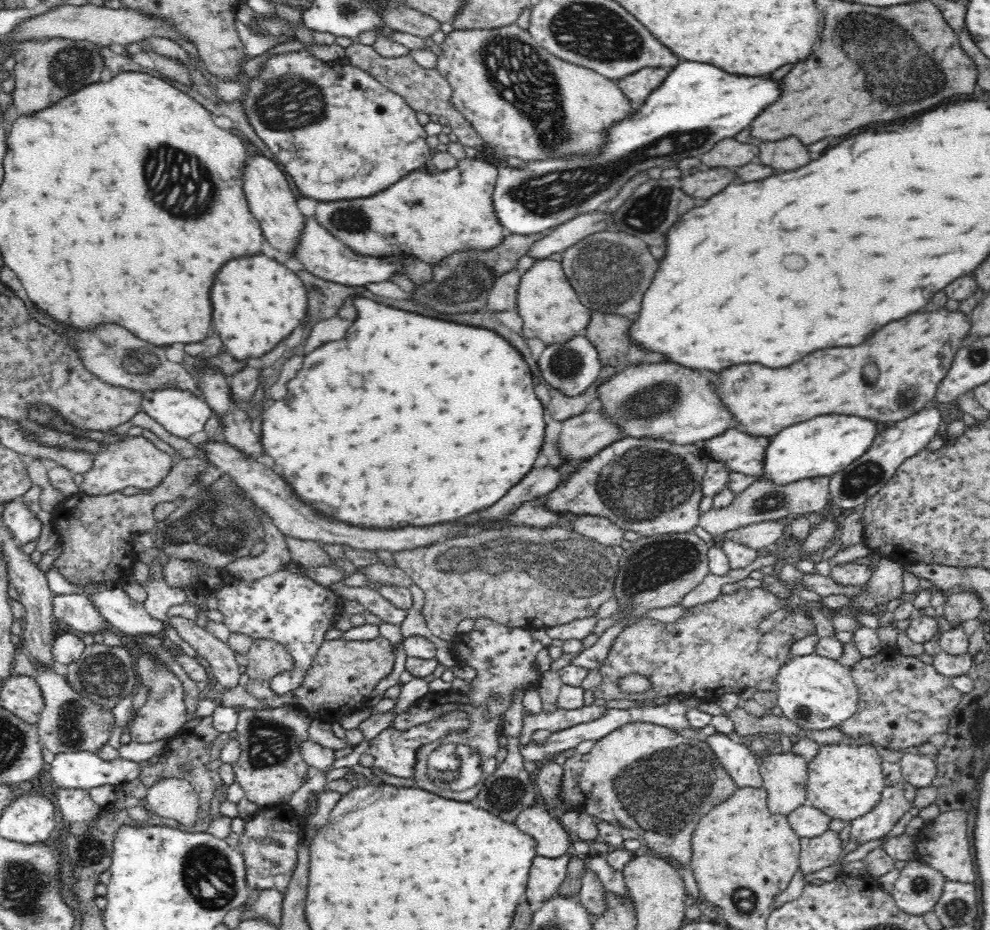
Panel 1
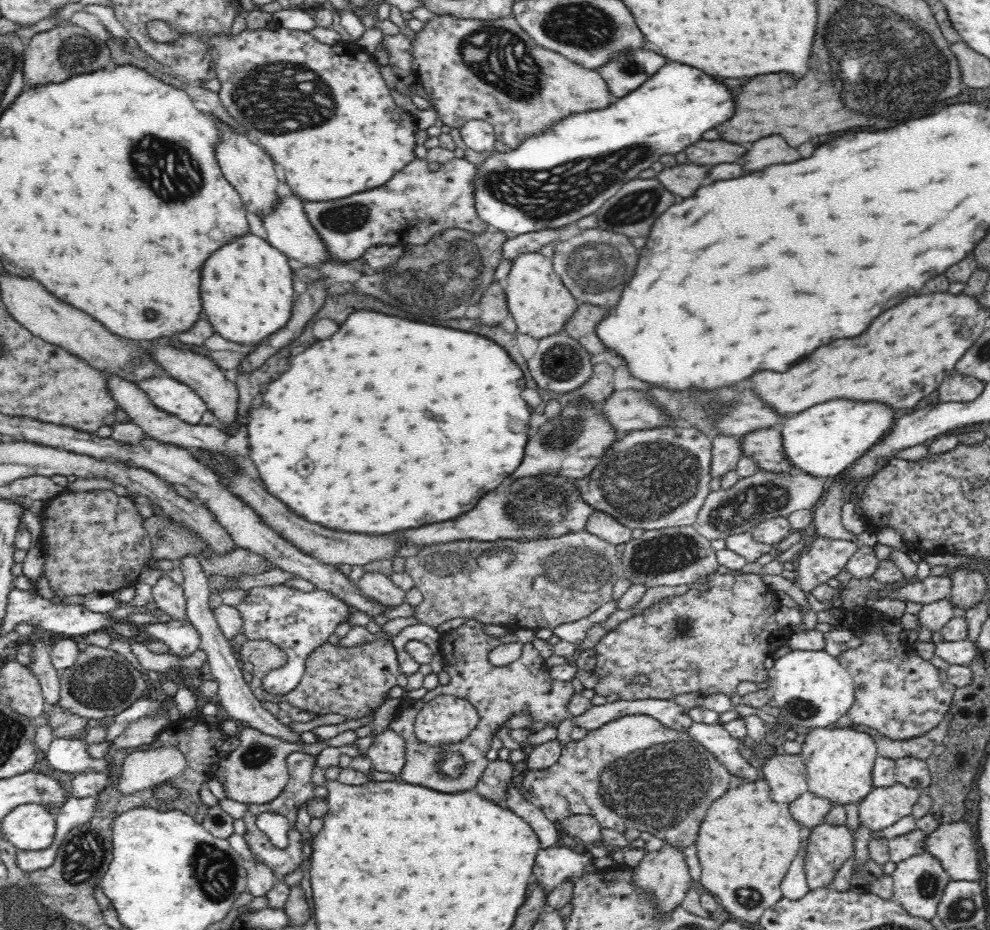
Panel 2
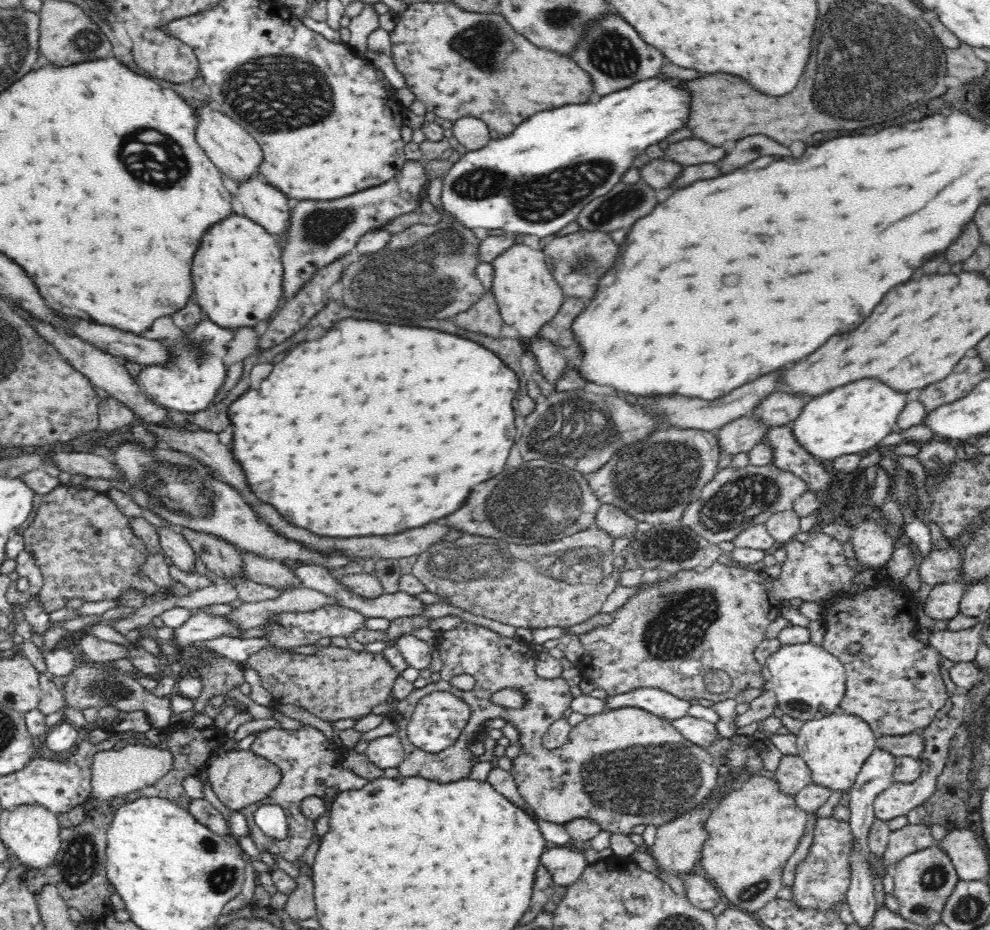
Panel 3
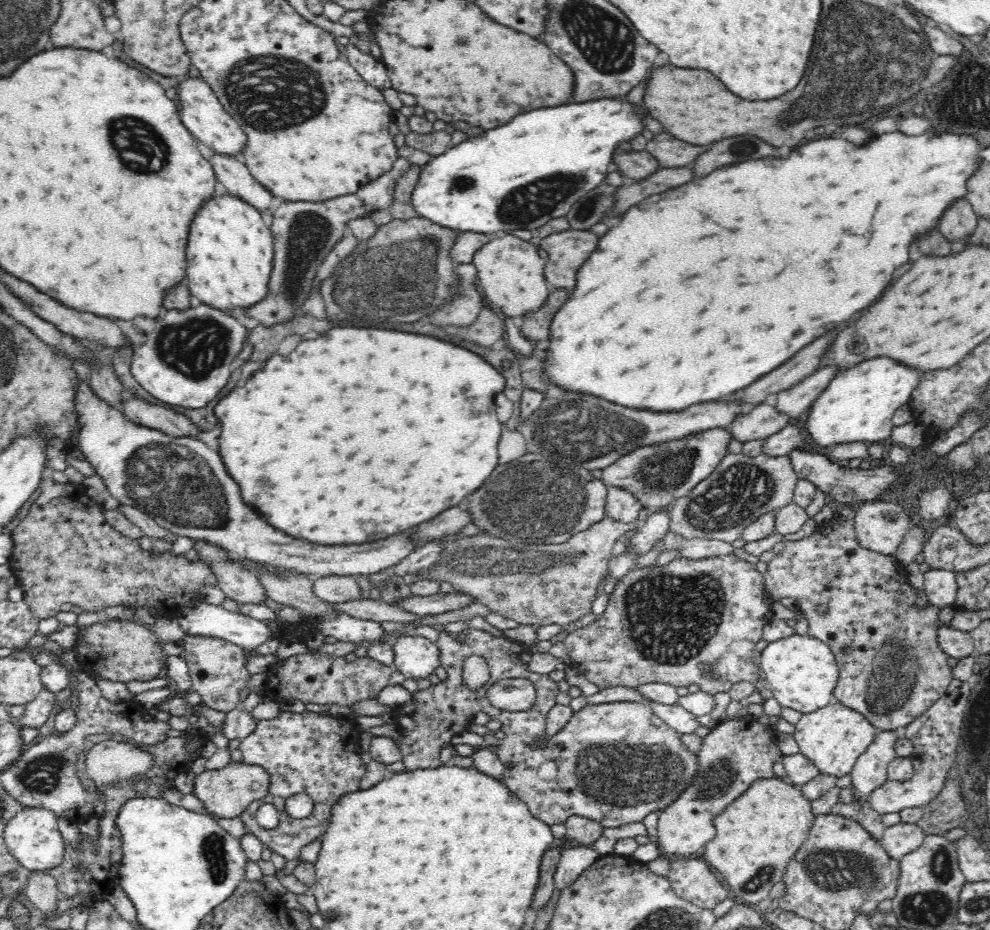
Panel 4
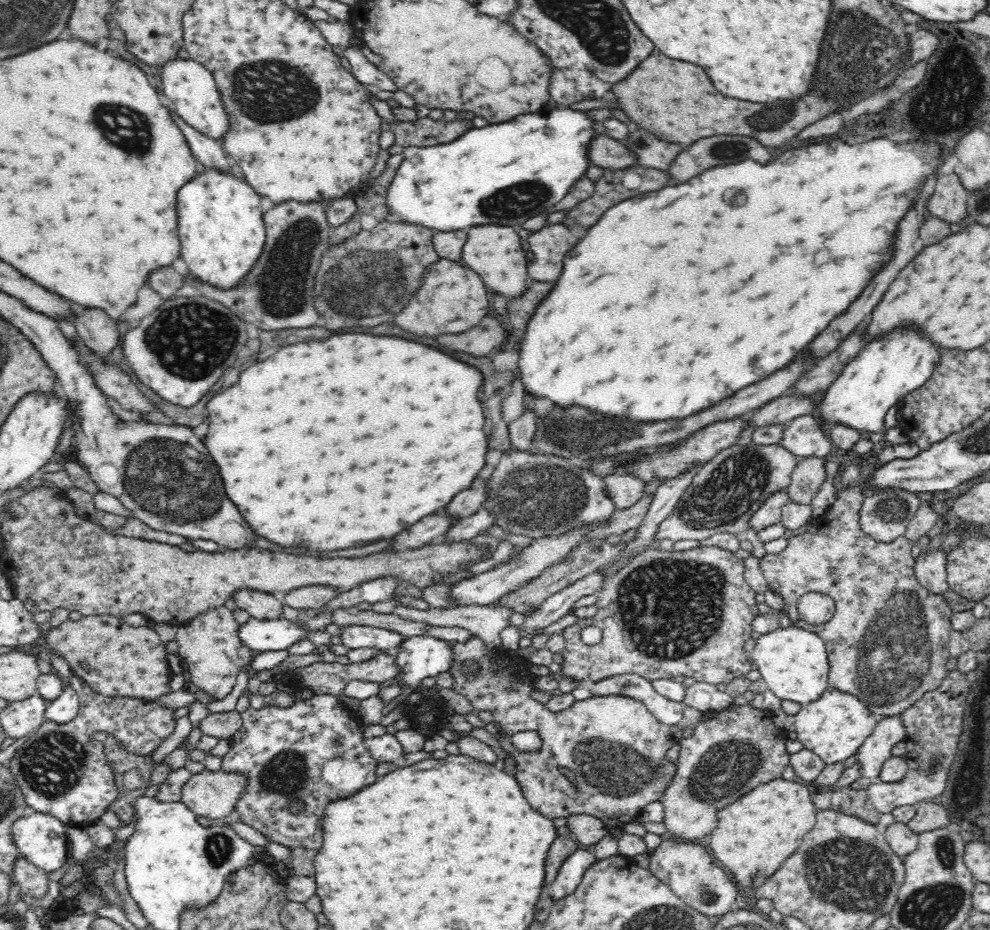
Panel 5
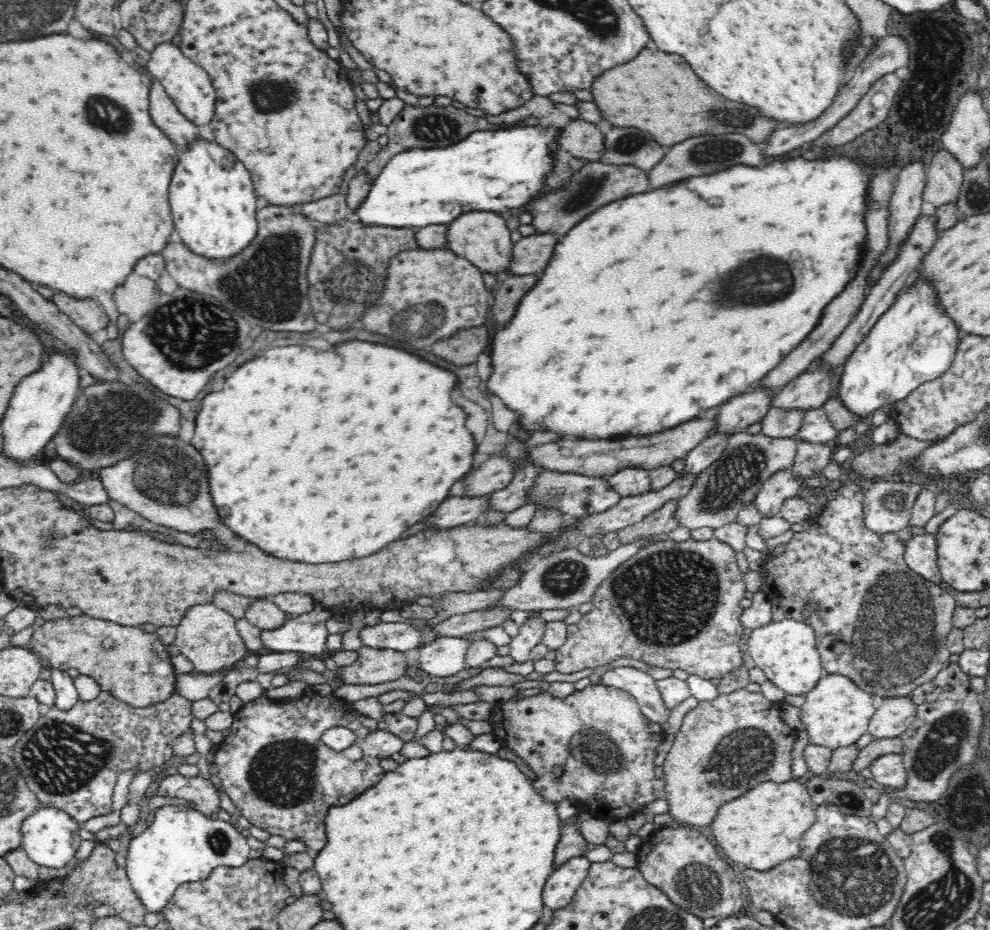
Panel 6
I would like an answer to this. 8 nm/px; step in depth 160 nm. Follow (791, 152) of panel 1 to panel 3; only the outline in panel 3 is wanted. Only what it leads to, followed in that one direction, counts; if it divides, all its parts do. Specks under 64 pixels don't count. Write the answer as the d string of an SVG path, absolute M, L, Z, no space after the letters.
M748 136L740 142L736 142L734 150L726 154L726 158L720 162L722 172L734 172L736 168L754 162L760 156L788 156L790 150L776 140L768 136Z

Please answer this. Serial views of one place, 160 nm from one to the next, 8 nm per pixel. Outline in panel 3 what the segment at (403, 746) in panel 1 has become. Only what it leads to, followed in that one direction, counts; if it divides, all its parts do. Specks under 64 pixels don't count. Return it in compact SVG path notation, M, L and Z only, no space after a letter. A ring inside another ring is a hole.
M434 691L420 699L408 722L409 738L419 750L440 753L448 750L463 733L470 720L470 705L451 692ZM396 732L370 741L365 754L370 762L382 770L398 769L405 758L401 738Z

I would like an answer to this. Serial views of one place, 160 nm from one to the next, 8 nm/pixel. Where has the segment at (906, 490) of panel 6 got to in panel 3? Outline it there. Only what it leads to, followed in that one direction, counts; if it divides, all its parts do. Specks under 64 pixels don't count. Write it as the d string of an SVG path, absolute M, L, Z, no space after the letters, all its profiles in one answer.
M864 520L853 527L851 544L856 554L854 558L856 558L864 568L868 569L880 569L890 560L893 554L892 536L888 534L888 532L884 530L884 526L878 524L876 520Z

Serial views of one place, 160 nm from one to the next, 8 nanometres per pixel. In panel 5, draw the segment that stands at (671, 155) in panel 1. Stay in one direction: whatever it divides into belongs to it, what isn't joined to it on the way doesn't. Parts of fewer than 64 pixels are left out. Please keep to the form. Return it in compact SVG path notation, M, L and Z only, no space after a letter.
M553 105L549 108L544 108L538 113L514 116L512 120L500 124L488 124L485 127L472 128L466 131L460 138L448 144L427 146L426 148L404 147L404 160L400 168L398 168L398 172L387 192L387 206L389 206L391 214L398 214L403 222L421 224L426 228L440 232L461 231L462 229L489 224L511 226L515 229L521 227L527 220L534 218L534 216L540 216L544 212L552 212L551 208L558 204L581 178L586 177L586 172L592 165L589 157L589 146L596 138L596 135L599 135L596 134L594 129L595 122L596 120L588 115L588 111Z

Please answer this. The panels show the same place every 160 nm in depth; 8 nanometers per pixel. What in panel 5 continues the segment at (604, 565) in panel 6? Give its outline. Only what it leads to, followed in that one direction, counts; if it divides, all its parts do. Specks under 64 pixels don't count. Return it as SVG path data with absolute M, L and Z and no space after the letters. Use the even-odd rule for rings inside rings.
M778 443L768 446L735 444L721 450L694 475L684 490L673 513L659 524L655 538L702 541L710 535L730 533L743 537L751 516L772 498L774 493L786 492L798 459ZM396 605L391 610L394 615L413 621L424 622L427 625L438 627L462 627L469 630L473 635L479 636L488 648L502 648L502 640L499 632L507 626L508 618L512 611L508 607L492 607L492 605L478 606L453 606L452 608L429 607L426 610L410 608L404 605Z

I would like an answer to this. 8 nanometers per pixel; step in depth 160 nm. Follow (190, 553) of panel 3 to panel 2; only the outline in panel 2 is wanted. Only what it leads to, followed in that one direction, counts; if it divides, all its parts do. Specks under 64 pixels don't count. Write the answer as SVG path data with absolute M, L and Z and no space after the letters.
M186 556L186 558L181 560L180 568L185 578L182 587L187 600L187 617L189 618L189 622L191 622L200 633L199 649L207 654L212 676L214 676L216 682L218 682L219 687L217 693L218 696L220 696L218 705L222 711L229 718L246 722L246 726L256 728L256 730L264 734L281 738L286 742L292 742L292 744L305 744L304 741L302 741L300 733L293 731L290 726L280 723L274 715L262 708L262 701L258 700L258 697L249 687L249 683L242 677L242 669L238 666L239 662L234 658L231 642L224 636L223 630L216 622L214 613L210 607L208 607L208 596L211 594L210 589L208 589L210 586L210 578L202 571L200 559L194 556Z

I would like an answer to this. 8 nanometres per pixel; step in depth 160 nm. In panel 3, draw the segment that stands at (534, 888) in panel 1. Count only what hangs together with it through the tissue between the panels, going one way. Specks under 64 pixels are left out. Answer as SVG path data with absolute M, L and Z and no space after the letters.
M563 846L548 848L542 852L540 863L550 873L554 885L568 887L575 884L587 867L584 854Z

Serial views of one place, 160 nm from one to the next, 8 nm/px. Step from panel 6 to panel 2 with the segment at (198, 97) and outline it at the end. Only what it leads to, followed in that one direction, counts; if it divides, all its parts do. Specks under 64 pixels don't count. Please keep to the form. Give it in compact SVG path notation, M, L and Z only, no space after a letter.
M236 132L215 148L215 157L223 174L230 184L239 192L247 211L264 220L272 211L277 209L281 198L278 196L278 176L274 169L274 161L248 136Z

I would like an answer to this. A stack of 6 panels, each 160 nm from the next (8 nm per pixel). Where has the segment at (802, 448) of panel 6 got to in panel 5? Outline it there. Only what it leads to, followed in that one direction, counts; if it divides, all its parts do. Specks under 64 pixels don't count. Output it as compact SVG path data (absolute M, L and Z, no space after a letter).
M820 457L799 458L786 492L789 501L810 505L825 481L824 460Z

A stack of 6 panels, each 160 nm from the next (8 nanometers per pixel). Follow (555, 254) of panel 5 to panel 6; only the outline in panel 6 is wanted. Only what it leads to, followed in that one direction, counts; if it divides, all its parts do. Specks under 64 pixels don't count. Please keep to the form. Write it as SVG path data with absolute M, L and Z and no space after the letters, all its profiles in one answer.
M552 232L535 233L522 237L513 246L513 259L510 263L511 274L526 276L546 272L554 247L560 236Z

